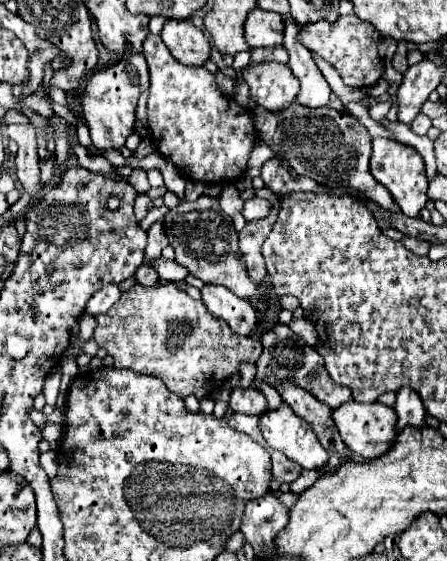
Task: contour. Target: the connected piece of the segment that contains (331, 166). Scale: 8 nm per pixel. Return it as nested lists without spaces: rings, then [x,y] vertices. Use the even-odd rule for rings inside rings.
[[[292,103],[280,113],[268,113],[264,107],[254,107],[254,113],[262,143],[278,157],[286,157],[298,175],[306,175],[326,187],[354,187],[382,209],[400,213],[394,197],[384,185],[376,183],[370,173],[368,159],[372,153],[372,137],[356,117],[342,115],[330,107],[306,107],[300,103]]]

